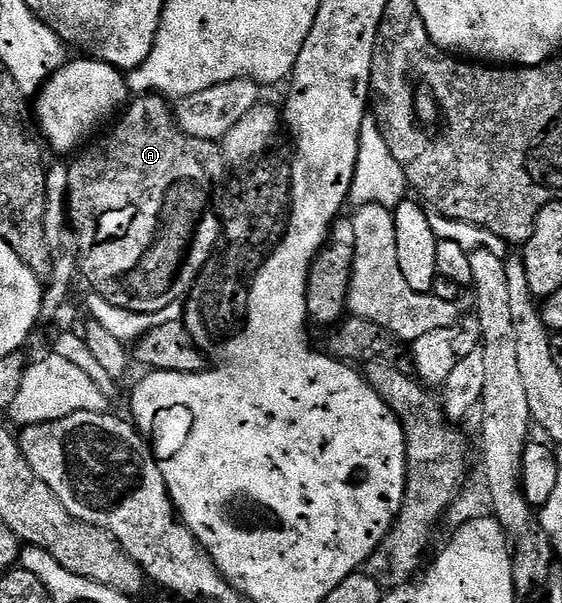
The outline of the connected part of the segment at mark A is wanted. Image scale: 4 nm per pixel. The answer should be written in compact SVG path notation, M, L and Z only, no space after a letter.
M155 94L136 96L123 109L122 115L108 130L109 132L97 144L89 143L75 157L77 160L68 164L68 219L72 224L72 230L79 244L78 272L81 277L85 276L88 279L89 286L93 288L91 291L106 302L110 302L110 306L118 306L122 310L130 310L131 312L166 310L166 306L183 301L188 293L192 291L192 285L199 278L200 271L204 269L206 262L212 259L218 245L221 243L222 225L213 202L214 192L212 196L212 186L219 185L218 187L221 187L225 183L224 176L228 162L224 158L221 145L217 141L192 138L179 128L176 124L173 105L163 96Z

